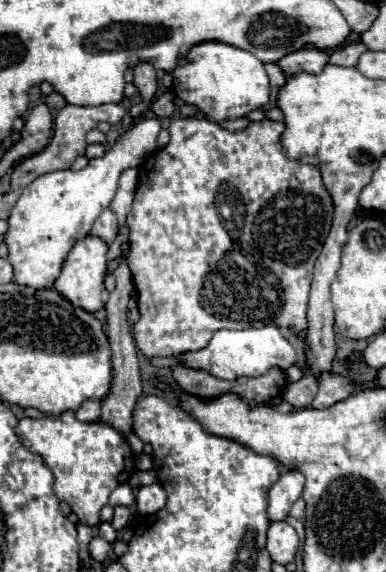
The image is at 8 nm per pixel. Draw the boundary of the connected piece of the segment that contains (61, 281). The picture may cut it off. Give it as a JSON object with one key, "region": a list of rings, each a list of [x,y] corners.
{"region":[[[85,236],[67,254],[67,258],[61,266],[61,274],[55,280],[53,288],[57,292],[61,292],[73,306],[85,308],[87,312],[95,312],[95,310],[103,308],[101,290],[103,290],[103,274],[107,268],[107,252],[109,252],[109,244],[105,244],[105,240],[101,240],[97,236]]]}

